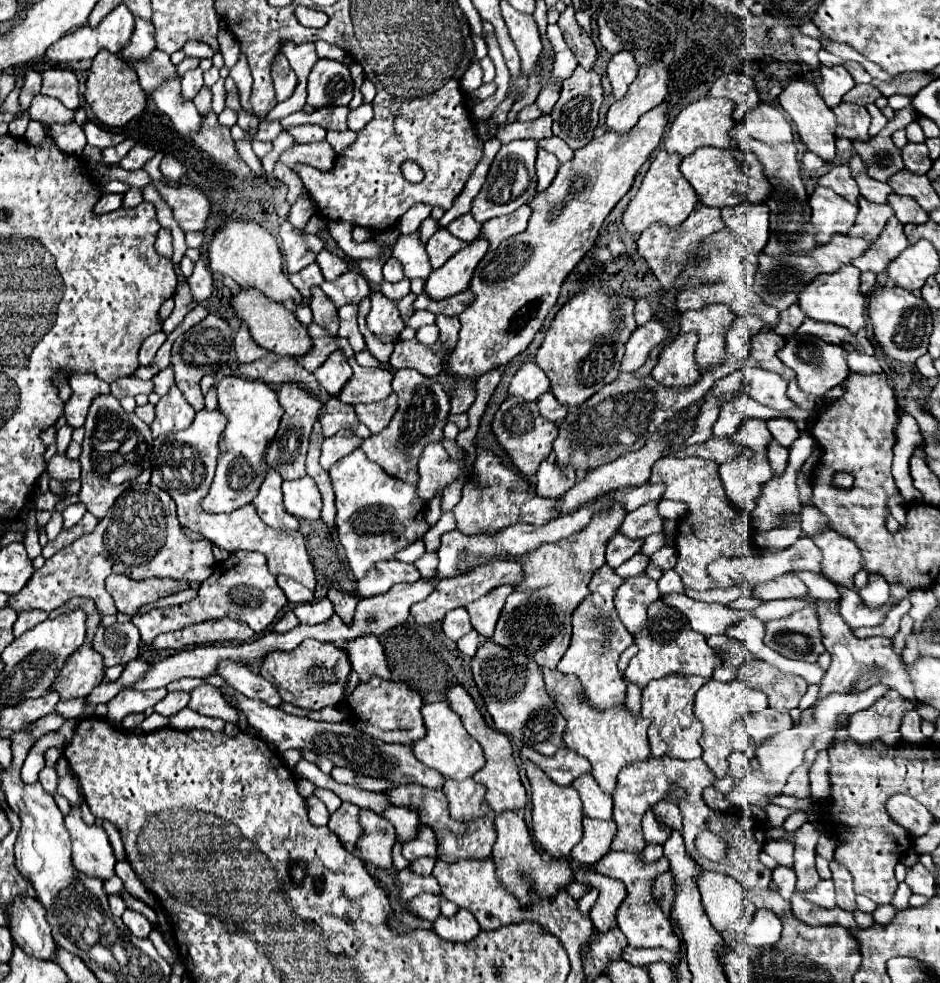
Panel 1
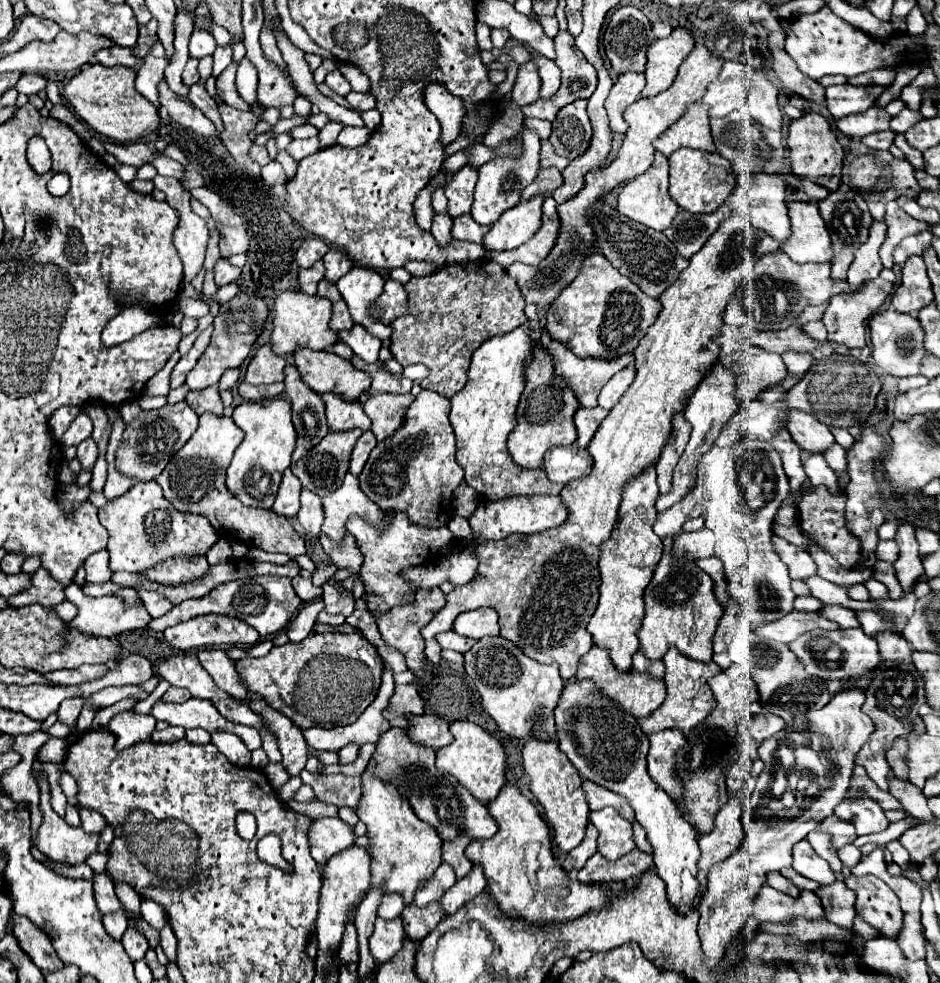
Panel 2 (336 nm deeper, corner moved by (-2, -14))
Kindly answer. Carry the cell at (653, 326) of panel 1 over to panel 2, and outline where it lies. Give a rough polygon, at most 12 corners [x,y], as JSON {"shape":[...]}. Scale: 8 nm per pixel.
{"shape":[[633,365],[621,369],[601,389],[599,405],[611,407],[635,379]]}

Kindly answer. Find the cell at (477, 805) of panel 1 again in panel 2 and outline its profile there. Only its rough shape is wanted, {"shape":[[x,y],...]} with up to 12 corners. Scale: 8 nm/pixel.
{"shape":[[459,833],[443,843],[443,861],[457,879],[465,877],[473,863],[465,857],[469,837]]}

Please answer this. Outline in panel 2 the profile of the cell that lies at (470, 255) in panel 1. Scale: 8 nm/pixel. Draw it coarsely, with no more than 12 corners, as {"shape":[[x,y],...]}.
{"shape":[[543,195],[505,211],[483,237],[485,251],[509,251],[541,225]]}

